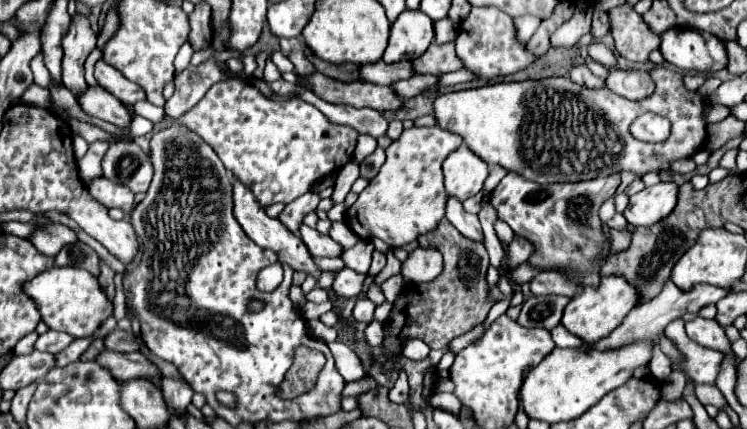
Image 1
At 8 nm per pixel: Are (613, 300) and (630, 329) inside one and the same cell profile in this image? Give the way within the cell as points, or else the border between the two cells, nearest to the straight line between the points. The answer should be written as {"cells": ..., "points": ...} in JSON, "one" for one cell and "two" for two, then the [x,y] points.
{"cells":"two","points":[[589,344],[597,343],[604,339],[604,337],[609,337],[612,331],[622,324],[626,315],[632,309],[639,307],[643,302]]}

